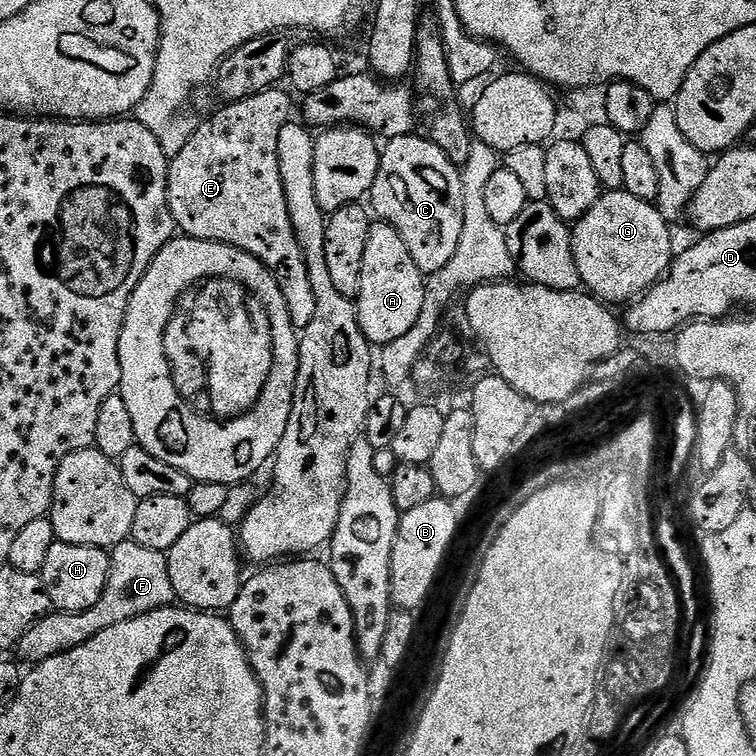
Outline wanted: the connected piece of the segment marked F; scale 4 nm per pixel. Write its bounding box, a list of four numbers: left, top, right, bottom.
[18,538,176,665]

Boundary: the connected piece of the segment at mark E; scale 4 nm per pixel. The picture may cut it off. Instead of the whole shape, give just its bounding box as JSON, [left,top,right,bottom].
[168,87,314,330]

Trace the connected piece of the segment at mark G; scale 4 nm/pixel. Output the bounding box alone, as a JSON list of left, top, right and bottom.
[572,190,674,306]

